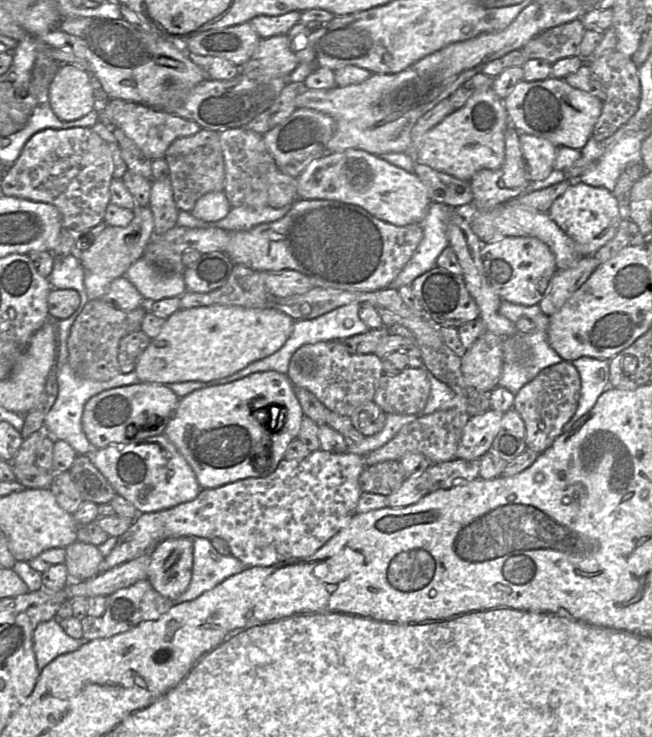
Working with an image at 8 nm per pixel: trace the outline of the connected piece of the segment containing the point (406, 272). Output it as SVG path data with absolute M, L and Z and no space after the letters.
M431 203L420 225L423 238L410 260L387 287L399 289L411 284L417 277L436 266L440 253L449 245L448 222L454 212L469 220L473 217L472 206L452 207L442 203Z

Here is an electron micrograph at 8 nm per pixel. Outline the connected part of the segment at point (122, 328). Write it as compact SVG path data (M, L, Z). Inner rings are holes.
M101 299L88 300L71 327L67 340L67 363L75 375L81 379L108 381L120 374L118 362L120 341L128 334L138 330L153 339L161 331L165 320L147 312L145 307L122 311Z

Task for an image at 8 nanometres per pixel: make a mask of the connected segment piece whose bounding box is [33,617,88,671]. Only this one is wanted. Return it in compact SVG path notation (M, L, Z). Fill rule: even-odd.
M56 617L39 623L33 633L33 650L39 671L57 656L73 652L86 642L84 638L70 637Z

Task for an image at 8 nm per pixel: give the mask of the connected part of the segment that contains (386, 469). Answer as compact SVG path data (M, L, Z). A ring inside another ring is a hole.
M385 461L367 466L359 477L362 493L389 496L396 492L406 480L399 461Z

